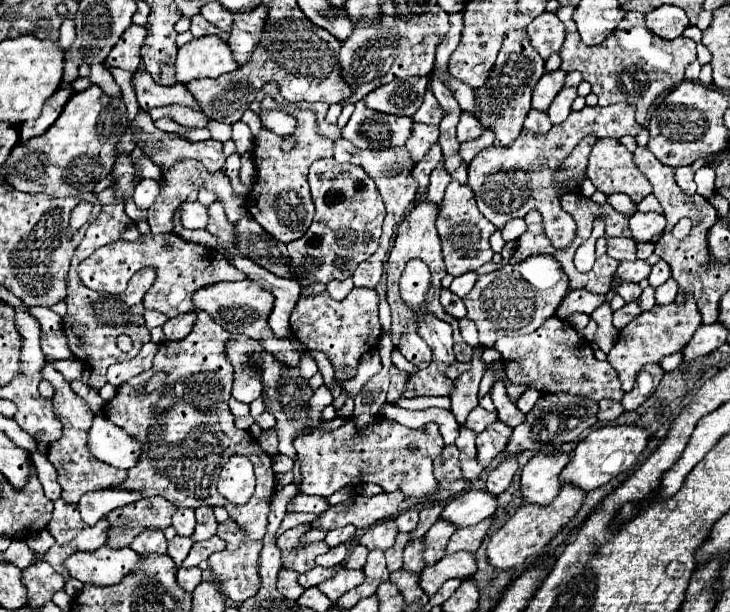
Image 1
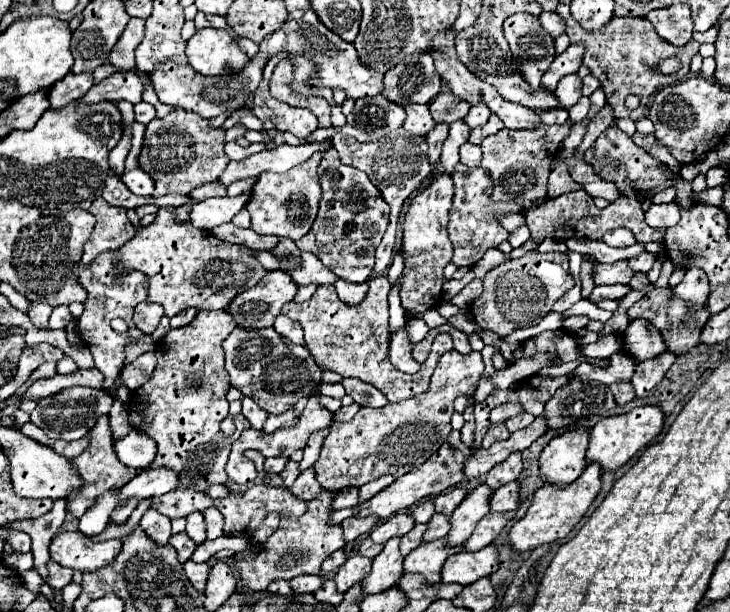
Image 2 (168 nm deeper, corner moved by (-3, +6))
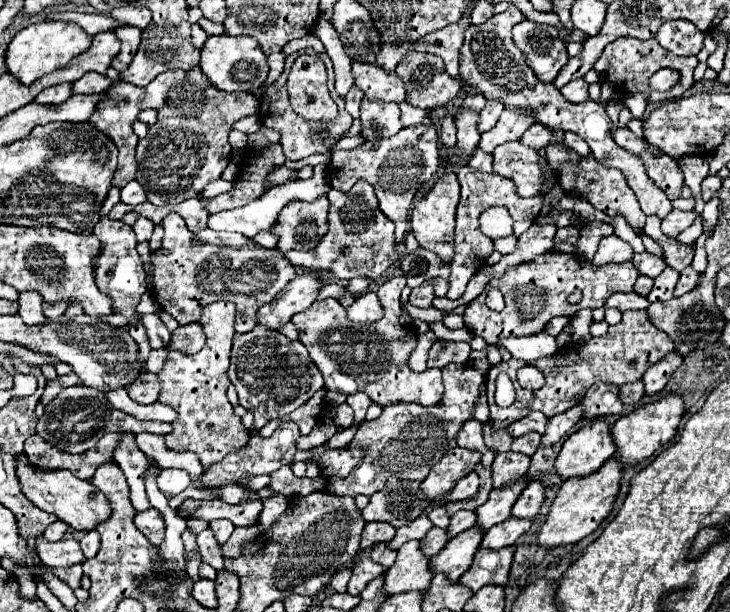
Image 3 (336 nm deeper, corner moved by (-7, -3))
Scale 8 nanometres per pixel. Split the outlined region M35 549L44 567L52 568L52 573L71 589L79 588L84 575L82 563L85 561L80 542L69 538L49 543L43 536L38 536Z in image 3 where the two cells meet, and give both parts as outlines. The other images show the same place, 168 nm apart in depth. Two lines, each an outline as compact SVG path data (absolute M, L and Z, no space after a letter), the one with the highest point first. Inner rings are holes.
M38 536L35 539L35 549L46 568L72 567L85 561L80 542L71 538L49 543L43 536Z
M75 564L66 568L52 568L52 573L73 590L79 588L79 582L84 575L82 564Z

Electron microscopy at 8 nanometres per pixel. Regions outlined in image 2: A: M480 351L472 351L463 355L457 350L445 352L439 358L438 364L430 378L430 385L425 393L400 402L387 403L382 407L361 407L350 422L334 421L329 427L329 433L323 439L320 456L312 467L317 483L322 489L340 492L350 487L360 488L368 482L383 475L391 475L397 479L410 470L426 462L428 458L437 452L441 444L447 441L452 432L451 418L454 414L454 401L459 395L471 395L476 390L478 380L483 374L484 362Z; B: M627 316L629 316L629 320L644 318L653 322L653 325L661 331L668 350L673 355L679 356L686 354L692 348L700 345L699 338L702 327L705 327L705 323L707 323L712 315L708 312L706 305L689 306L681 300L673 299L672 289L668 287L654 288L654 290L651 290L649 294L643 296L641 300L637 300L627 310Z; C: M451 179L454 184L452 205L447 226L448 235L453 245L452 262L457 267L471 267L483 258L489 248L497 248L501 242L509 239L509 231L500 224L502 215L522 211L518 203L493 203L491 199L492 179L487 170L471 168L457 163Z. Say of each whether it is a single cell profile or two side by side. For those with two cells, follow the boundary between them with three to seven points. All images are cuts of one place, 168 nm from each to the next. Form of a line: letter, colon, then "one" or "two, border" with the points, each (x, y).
A: one
B: one
C: one

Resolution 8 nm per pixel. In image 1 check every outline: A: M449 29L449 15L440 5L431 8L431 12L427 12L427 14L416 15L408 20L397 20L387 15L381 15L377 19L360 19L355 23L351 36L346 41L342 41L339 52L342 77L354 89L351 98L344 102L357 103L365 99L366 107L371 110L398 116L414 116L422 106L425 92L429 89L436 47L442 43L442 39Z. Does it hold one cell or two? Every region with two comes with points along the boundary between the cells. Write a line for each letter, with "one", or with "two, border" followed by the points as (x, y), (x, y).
A: two, border (429, 76), (410, 75), (408, 77), (394, 78), (375, 87), (365, 98)

